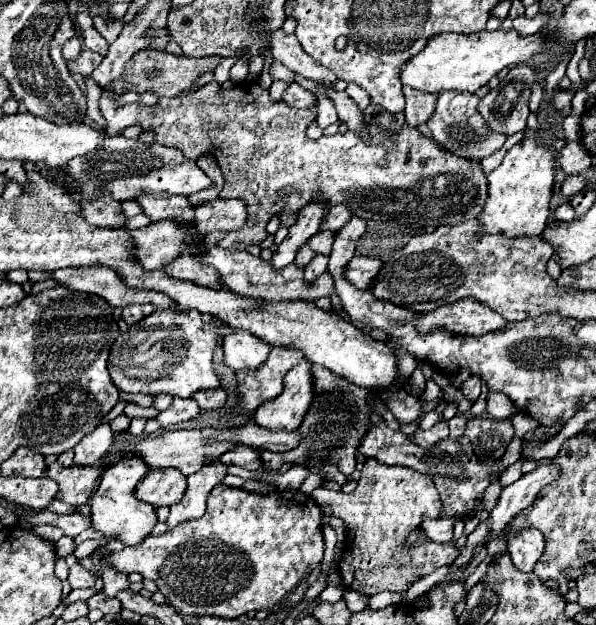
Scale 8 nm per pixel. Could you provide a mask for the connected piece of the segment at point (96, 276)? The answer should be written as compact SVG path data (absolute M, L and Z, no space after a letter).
M94 264L94 266L80 266L80 268L62 268L50 274L42 274L42 272L30 272L30 282L42 282L46 278L54 278L58 280L62 286L72 288L72 290L80 290L80 292L90 292L96 296L102 296L104 300L108 300L112 306L116 308L124 308L128 304L154 304L156 310L178 310L176 302L172 298L168 298L162 292L152 292L152 290L138 290L132 288L128 284L124 284L124 280L120 278L120 274L108 266L102 264Z

